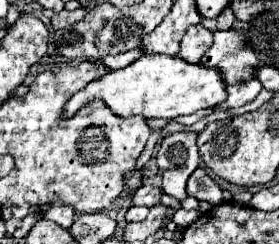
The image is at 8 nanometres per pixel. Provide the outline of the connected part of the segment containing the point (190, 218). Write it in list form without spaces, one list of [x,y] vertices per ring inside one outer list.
[[[180,208],[179,210],[175,211],[173,215],[173,221],[178,228],[186,228],[187,226],[195,222],[195,220],[197,220],[197,218],[201,216],[201,214],[203,213],[199,210],[185,210],[183,208]]]

